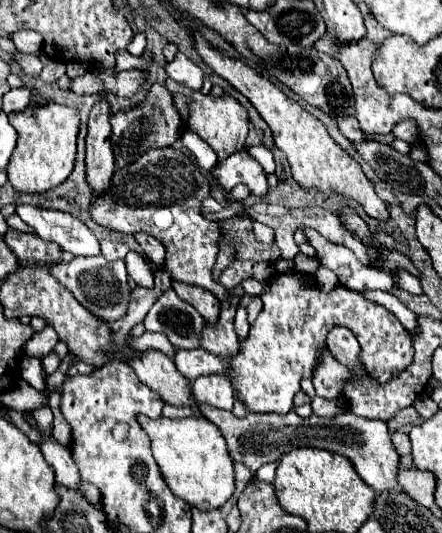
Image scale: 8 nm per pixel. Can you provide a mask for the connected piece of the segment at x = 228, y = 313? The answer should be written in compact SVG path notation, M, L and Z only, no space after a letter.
M236 285L228 289L228 297L220 301L220 317L216 323L206 323L200 333L200 347L206 351L214 351L214 355L230 357L236 355L240 341L234 333L234 315L240 305L240 299L244 297L242 285Z

